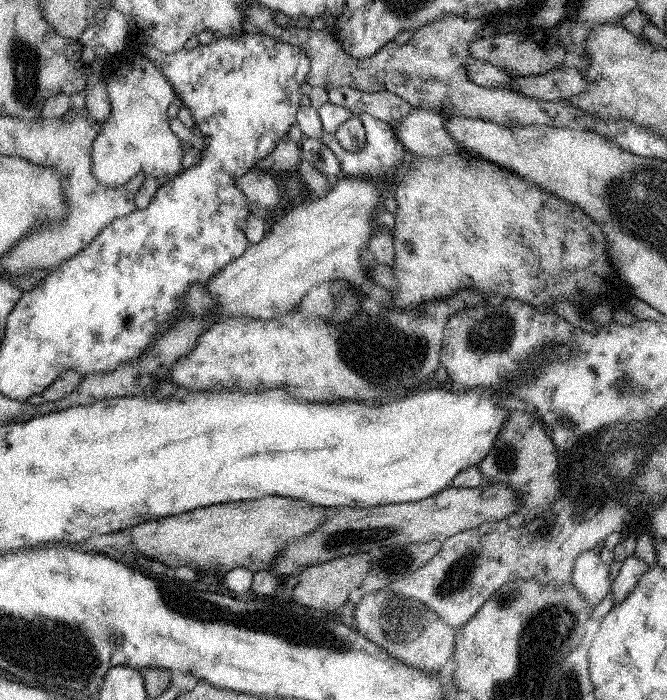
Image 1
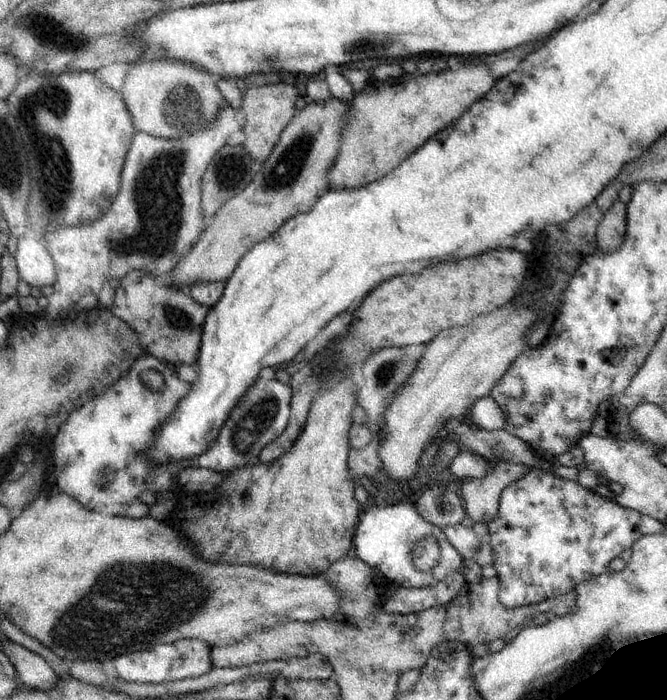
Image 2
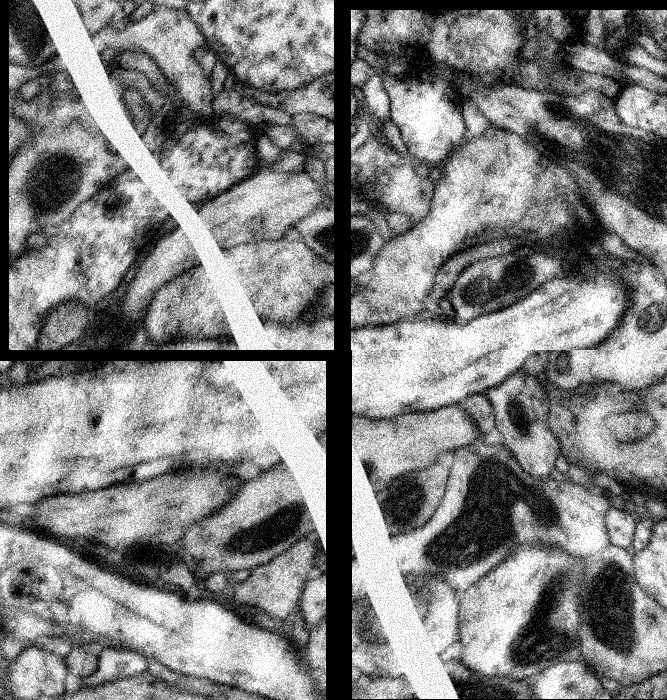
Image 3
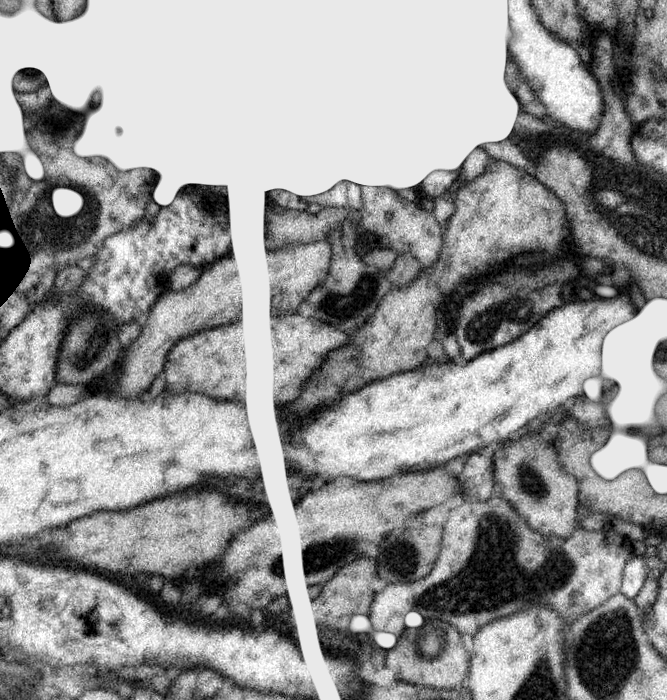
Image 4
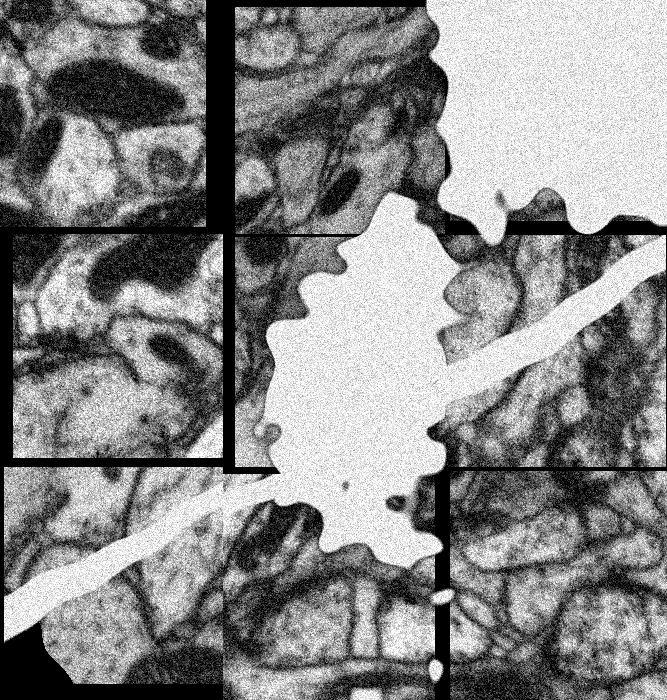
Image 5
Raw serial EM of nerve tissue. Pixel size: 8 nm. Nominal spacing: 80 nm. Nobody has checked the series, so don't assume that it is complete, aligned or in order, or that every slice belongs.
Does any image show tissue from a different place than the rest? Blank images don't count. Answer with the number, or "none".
none

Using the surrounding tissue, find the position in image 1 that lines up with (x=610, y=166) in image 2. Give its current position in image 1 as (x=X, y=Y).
(x=34, y=428)

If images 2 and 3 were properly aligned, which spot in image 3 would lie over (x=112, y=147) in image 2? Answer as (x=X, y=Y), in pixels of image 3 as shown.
(x=500, y=583)

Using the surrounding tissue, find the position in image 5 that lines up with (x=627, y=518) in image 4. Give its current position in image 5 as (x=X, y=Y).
(x=70, y=368)

